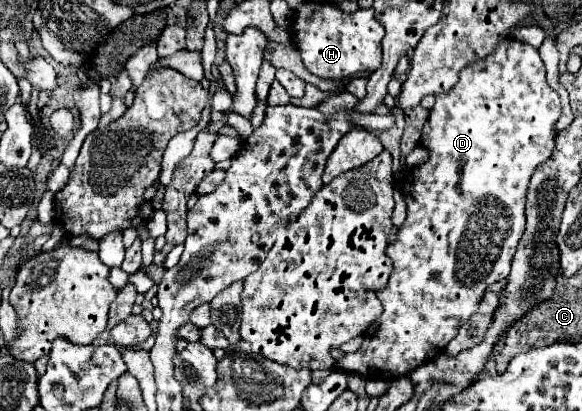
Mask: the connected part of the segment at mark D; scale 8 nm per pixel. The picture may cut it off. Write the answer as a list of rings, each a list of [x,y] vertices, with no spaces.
[[[507,37],[505,41],[497,43],[495,53],[467,65],[459,73],[459,81],[453,85],[453,89],[449,89],[447,93],[437,93],[435,95],[435,105],[429,109],[429,119],[423,125],[423,133],[421,133],[421,145],[425,145],[429,149],[429,159],[427,159],[427,163],[423,163],[419,167],[413,167],[405,173],[401,193],[403,193],[403,199],[407,203],[407,217],[405,217],[403,225],[397,229],[397,239],[393,243],[389,243],[387,249],[385,249],[385,253],[393,261],[393,271],[391,271],[387,287],[377,291],[377,297],[383,305],[383,315],[379,315],[377,321],[373,321],[373,325],[369,325],[369,329],[363,333],[363,343],[355,353],[347,353],[339,359],[333,359],[335,369],[355,373],[355,375],[361,375],[365,379],[385,379],[385,381],[391,381],[399,375],[409,375],[413,369],[417,369],[425,361],[437,357],[437,353],[441,353],[447,347],[447,343],[457,335],[459,327],[465,321],[469,321],[469,317],[473,313],[477,313],[485,289],[489,285],[493,285],[495,281],[501,281],[509,275],[509,267],[511,267],[513,253],[517,249],[517,241],[521,239],[521,233],[525,231],[525,193],[527,193],[527,185],[529,185],[529,179],[535,173],[537,165],[543,163],[545,159],[549,159],[551,153],[553,153],[553,147],[555,147],[553,127],[555,127],[555,121],[559,119],[559,115],[561,115],[561,99],[549,87],[549,83],[545,81],[545,67],[543,67],[543,61],[539,57],[539,51],[531,45],[527,45],[527,43],[521,43],[521,41],[513,39],[513,37]]]

